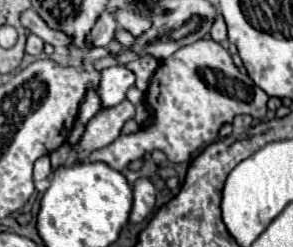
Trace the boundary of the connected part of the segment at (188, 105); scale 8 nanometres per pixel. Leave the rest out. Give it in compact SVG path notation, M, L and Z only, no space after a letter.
M198 39L160 61L144 93L144 103L154 115L152 123L140 127L136 133L120 135L110 145L92 151L92 163L102 161L116 171L124 171L130 161L142 159L144 153L154 149L166 153L172 163L188 161L192 153L214 143L218 139L218 129L224 123L232 123L238 113L256 119L264 117L268 95L260 91L248 75L234 67L230 53L220 43L214 39Z

